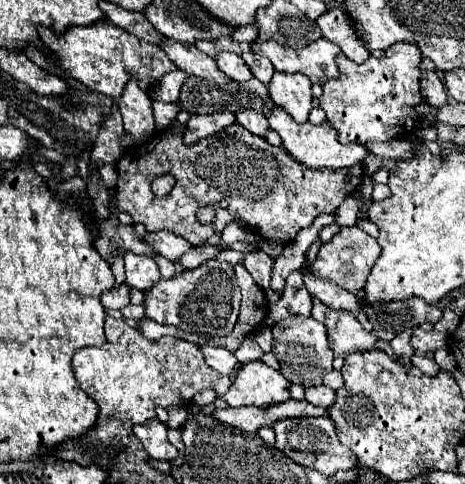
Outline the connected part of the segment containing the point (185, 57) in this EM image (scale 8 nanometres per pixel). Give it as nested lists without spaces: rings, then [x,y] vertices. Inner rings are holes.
[[[165,40],[165,44],[161,44],[161,48],[165,50],[165,54],[173,60],[173,64],[179,70],[185,70],[187,74],[193,74],[197,78],[209,80],[217,86],[227,86],[233,84],[233,80],[229,80],[215,64],[213,58],[209,58],[205,52],[201,52],[197,46],[183,46],[177,44],[173,40]]]

